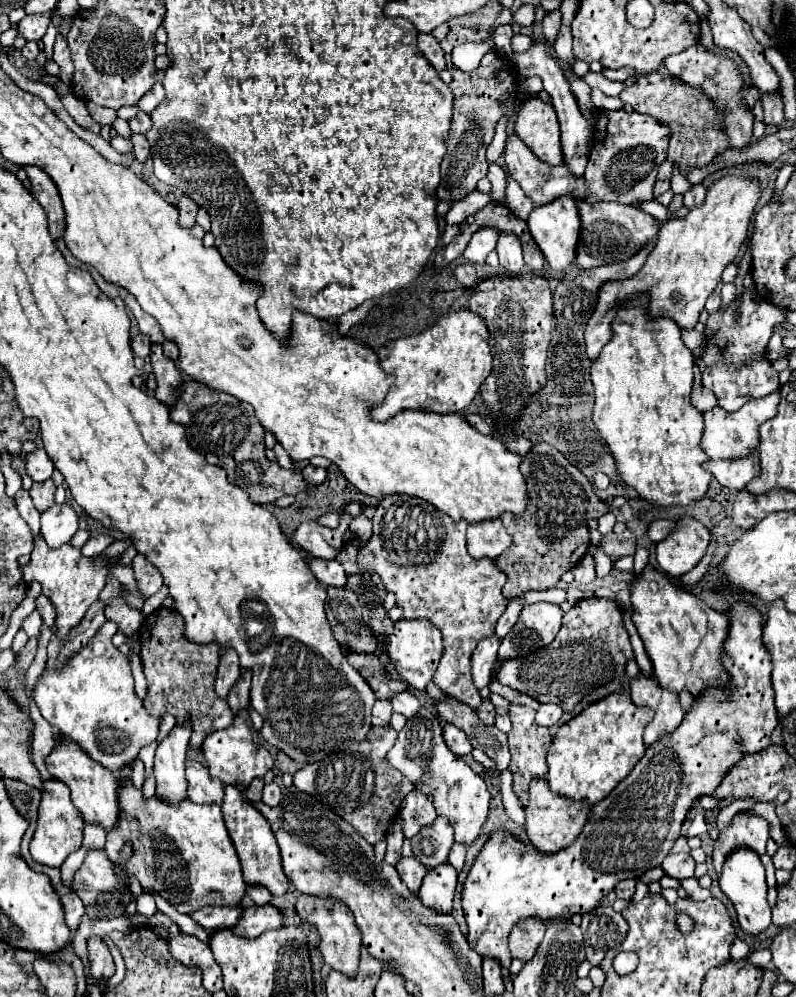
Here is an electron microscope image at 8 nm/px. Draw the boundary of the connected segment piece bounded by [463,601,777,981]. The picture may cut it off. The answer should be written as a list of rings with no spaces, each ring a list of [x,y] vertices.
[[[735,601],[727,611],[729,631],[723,641],[723,667],[729,673],[727,687],[711,687],[695,699],[691,709],[685,713],[683,723],[669,735],[651,743],[633,773],[627,775],[609,797],[593,805],[591,817],[583,827],[581,835],[559,853],[543,853],[533,845],[523,845],[511,831],[495,829],[491,831],[487,843],[477,855],[463,891],[463,909],[469,925],[469,945],[481,957],[495,957],[503,967],[503,981],[511,979],[509,965],[511,953],[507,947],[507,937],[515,921],[527,915],[539,915],[541,919],[571,917],[573,913],[589,913],[597,907],[603,895],[615,889],[619,881],[637,879],[641,871],[661,865],[663,857],[669,855],[671,847],[679,837],[679,829],[687,819],[693,803],[703,795],[715,793],[723,777],[741,761],[745,755],[757,753],[771,745],[771,731],[777,727],[777,709],[773,703],[771,689],[771,655],[761,641],[763,615],[745,601]]]

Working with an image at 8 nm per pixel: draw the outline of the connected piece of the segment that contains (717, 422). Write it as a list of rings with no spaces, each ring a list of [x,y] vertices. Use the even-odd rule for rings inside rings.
[[[771,393],[767,397],[749,401],[747,405],[743,405],[739,411],[729,413],[721,407],[709,409],[705,411],[705,429],[703,429],[703,437],[701,437],[701,447],[705,449],[705,453],[709,457],[715,459],[731,459],[731,457],[743,457],[749,451],[757,449],[759,443],[759,425],[771,417],[775,417],[777,413],[777,405],[779,405],[779,393]]]

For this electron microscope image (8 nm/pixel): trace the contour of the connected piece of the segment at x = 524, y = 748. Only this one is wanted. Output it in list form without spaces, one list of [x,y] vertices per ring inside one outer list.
[[[511,703],[509,707],[509,717],[513,721],[513,729],[509,733],[509,749],[511,749],[511,763],[509,769],[513,771],[513,791],[519,797],[519,801],[523,803],[523,807],[527,805],[527,789],[529,789],[529,781],[535,777],[545,777],[547,773],[547,751],[551,745],[551,735],[547,727],[541,727],[535,723],[535,711],[523,705],[515,705]]]

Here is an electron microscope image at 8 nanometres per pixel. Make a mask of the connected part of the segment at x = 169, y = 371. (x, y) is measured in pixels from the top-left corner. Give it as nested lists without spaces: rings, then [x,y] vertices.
[[[153,343],[151,345],[151,365],[153,373],[157,379],[157,389],[155,389],[155,399],[159,399],[165,405],[171,405],[175,401],[175,389],[183,383],[183,377],[175,365],[173,359],[169,359],[161,345]]]

